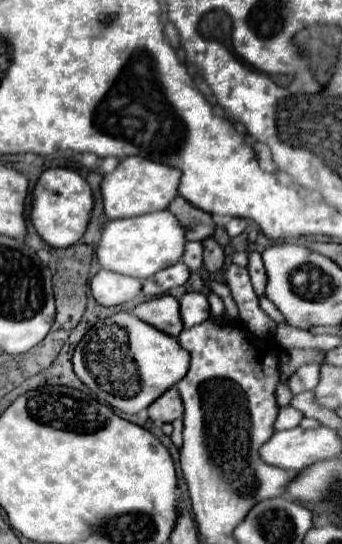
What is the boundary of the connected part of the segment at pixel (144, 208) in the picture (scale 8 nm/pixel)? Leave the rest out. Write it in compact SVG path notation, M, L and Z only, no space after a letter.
M124 157L120 165L102 181L104 213L108 215L108 219L122 219L166 209L178 195L178 181L180 171L170 165L162 165L144 157Z

